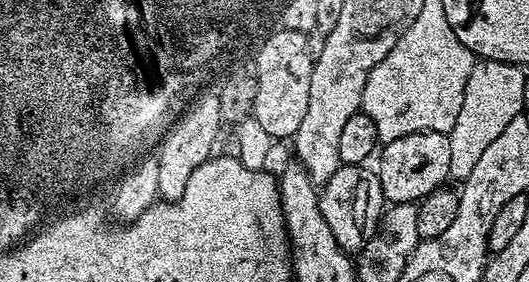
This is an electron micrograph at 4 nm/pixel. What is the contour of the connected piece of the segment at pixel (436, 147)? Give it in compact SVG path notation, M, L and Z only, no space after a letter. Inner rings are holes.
M445 132L404 134L402 138L385 141L377 160L376 175L382 187L382 195L390 204L421 202L428 194L447 183L451 165L449 135Z

